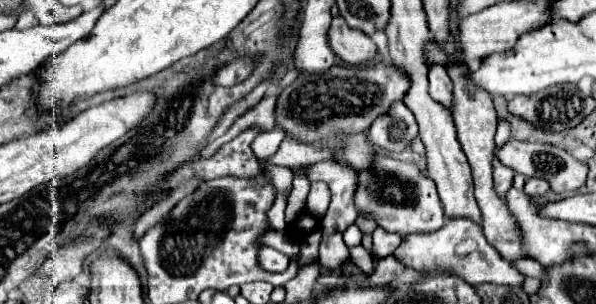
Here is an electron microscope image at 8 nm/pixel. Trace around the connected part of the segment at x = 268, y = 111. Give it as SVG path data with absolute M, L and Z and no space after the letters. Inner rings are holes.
M266 95L256 107L252 107L250 111L246 111L244 115L240 115L232 127L226 131L226 135L214 139L212 143L208 143L202 151L200 151L200 157L208 157L208 155L214 155L220 145L232 141L234 137L238 137L244 129L248 127L260 127L264 131L272 131L276 129L276 95Z

